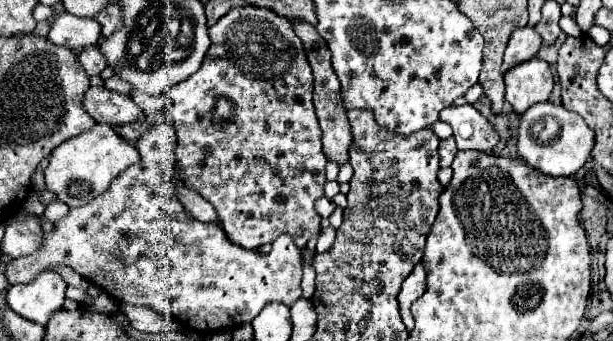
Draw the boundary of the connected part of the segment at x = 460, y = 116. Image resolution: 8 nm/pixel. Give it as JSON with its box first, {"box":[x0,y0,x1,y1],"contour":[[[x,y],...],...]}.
{"box":[441,104,499,152],"contour":[[[471,104],[449,106],[441,112],[445,112],[447,124],[451,124],[453,128],[453,136],[457,140],[459,150],[489,152],[499,142],[499,136],[493,126]]]}

